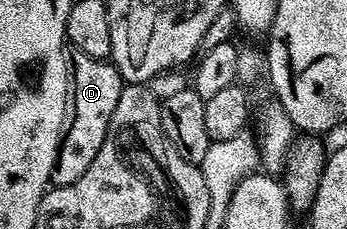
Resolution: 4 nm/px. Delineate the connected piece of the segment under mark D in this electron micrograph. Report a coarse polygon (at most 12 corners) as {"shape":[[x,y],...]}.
{"shape":[[66,49],[62,142],[50,185],[92,167],[122,77],[109,60]]}

